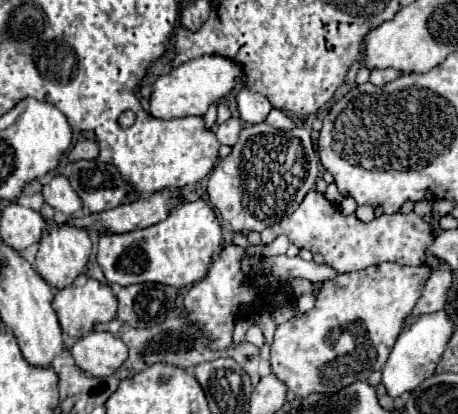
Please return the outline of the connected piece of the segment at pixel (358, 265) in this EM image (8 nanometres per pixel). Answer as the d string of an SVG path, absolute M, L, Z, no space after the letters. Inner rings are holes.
M310 190L298 210L282 220L280 224L266 228L262 232L262 242L270 244L278 234L286 234L290 244L306 248L312 254L322 254L324 262L334 268L338 274L364 270L382 262L398 262L408 266L420 266L426 258L426 248L434 242L434 234L424 218L416 212L410 214L382 214L372 222L360 222L356 214L342 214L338 204L332 204L326 196L316 190Z

